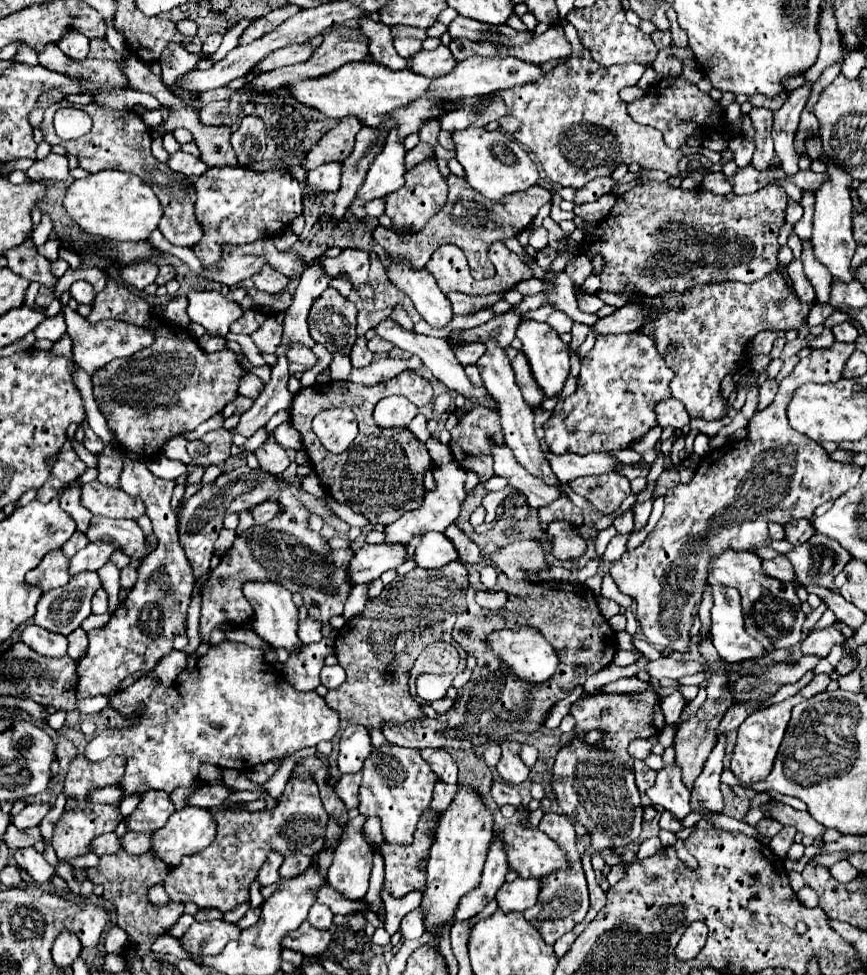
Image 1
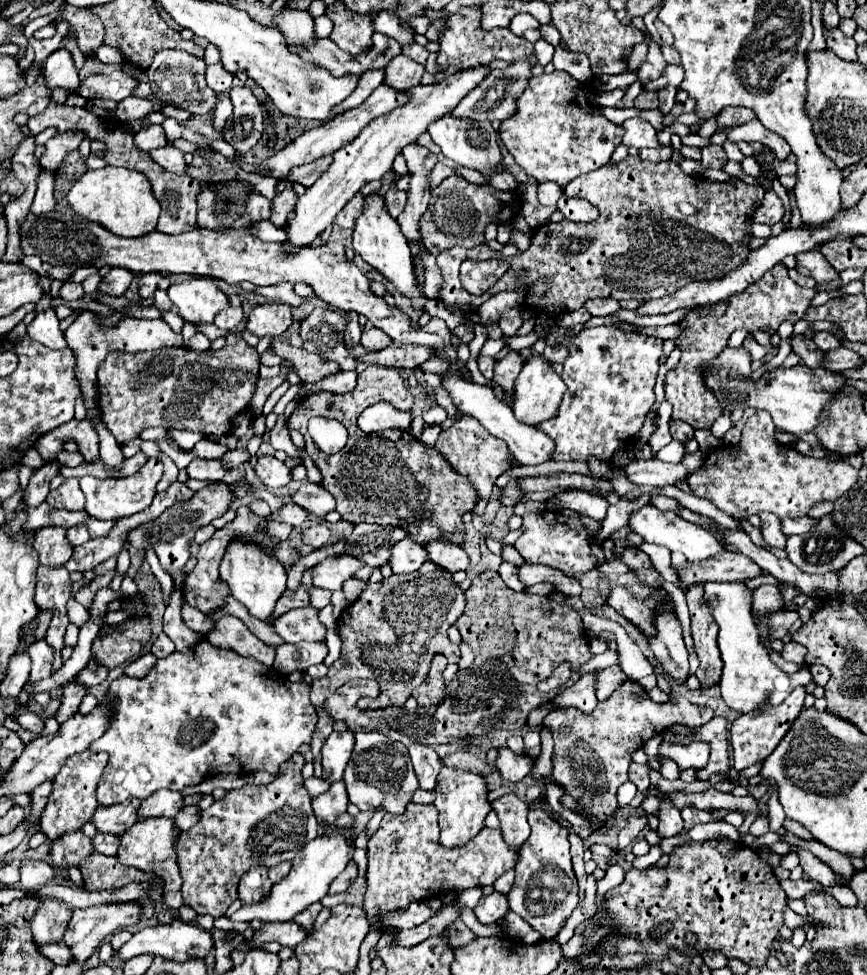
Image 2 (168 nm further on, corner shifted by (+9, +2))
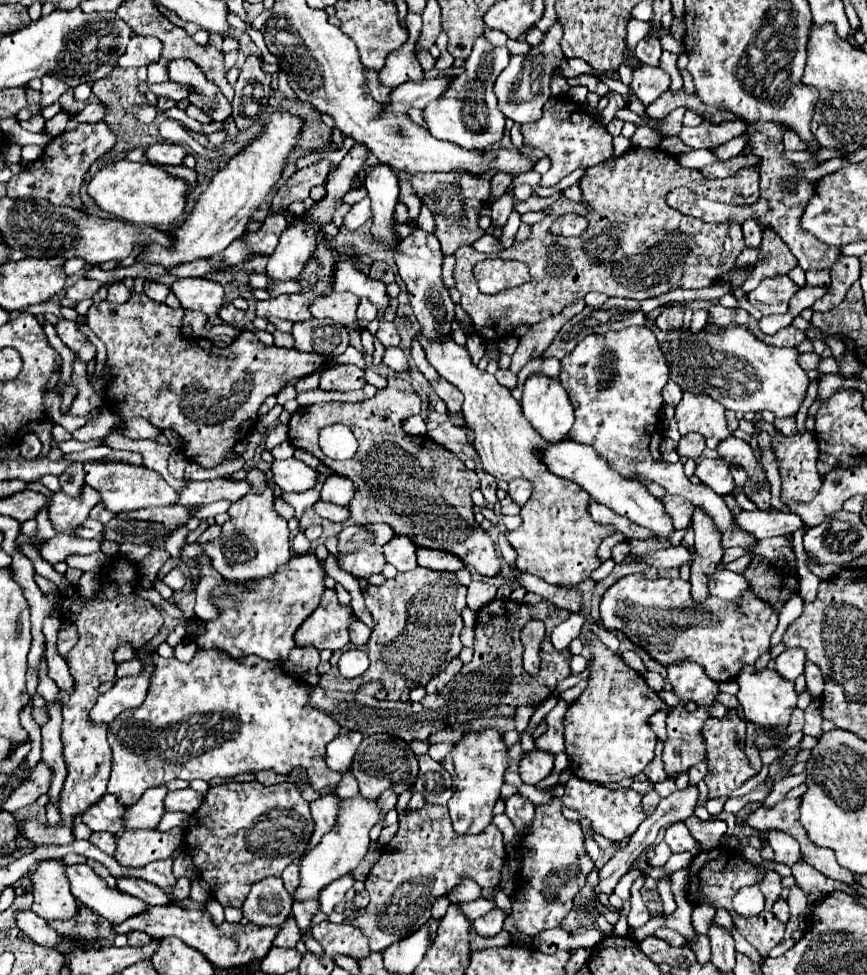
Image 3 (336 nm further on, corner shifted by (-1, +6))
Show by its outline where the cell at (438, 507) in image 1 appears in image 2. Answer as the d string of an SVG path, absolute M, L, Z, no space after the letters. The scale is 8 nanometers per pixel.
M360 523L354 525L350 535L346 535L344 553L360 559L370 567L378 567L388 563L390 549L404 537L408 537L408 533L400 527L380 527Z

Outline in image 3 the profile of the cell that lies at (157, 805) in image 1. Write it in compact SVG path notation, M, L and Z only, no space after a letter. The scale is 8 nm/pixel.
M108 793L98 801L98 805L82 813L82 821L92 831L108 831L108 833L118 835L124 831L124 811L126 807L122 807L118 799L114 799L114 795Z

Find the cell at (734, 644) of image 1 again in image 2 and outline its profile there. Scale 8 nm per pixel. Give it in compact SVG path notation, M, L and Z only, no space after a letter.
M708 582L704 585L704 601L710 605L712 615L720 627L718 647L722 653L724 669L720 677L720 693L724 703L736 713L756 711L764 705L780 705L798 685L808 685L812 675L808 667L788 675L768 657L768 651L760 645L758 629L752 621L752 599L748 599L748 587L737 582Z

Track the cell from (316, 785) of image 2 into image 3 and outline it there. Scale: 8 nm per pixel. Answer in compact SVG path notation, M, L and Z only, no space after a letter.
M198 649L196 655L194 655L194 659L188 661L188 663L182 663L176 657L164 659L158 653L154 653L152 655L152 663L154 663L154 671L150 675L150 687L148 687L148 695L146 695L144 703L140 707L132 709L132 711L124 711L108 727L108 743L110 743L112 753L114 753L114 757L112 757L112 773L110 773L110 781L108 781L108 793L114 793L122 805L126 805L126 807L134 805L142 797L142 793L146 789L158 787L158 785L166 785L172 779L186 779L186 781L194 781L194 779L204 779L204 781L210 781L210 779L230 779L230 777L236 777L240 773L258 773L258 771L264 771L264 769L272 769L272 771L276 771L280 775L286 775L296 765L302 765L302 767L308 769L308 777L314 791L322 791L322 789L336 791L338 789L338 783L340 783L342 775L330 771L326 763L324 763L324 747L334 737L340 735L340 725L334 723L334 719L330 719L326 713L320 713L318 709L310 707L310 703L308 703L310 685L308 683L304 683L298 677L292 677L292 675L284 673L278 663L270 663L270 661L258 657L258 655L248 655L248 657L242 657L242 659L232 659L230 655L226 655L220 649Z

